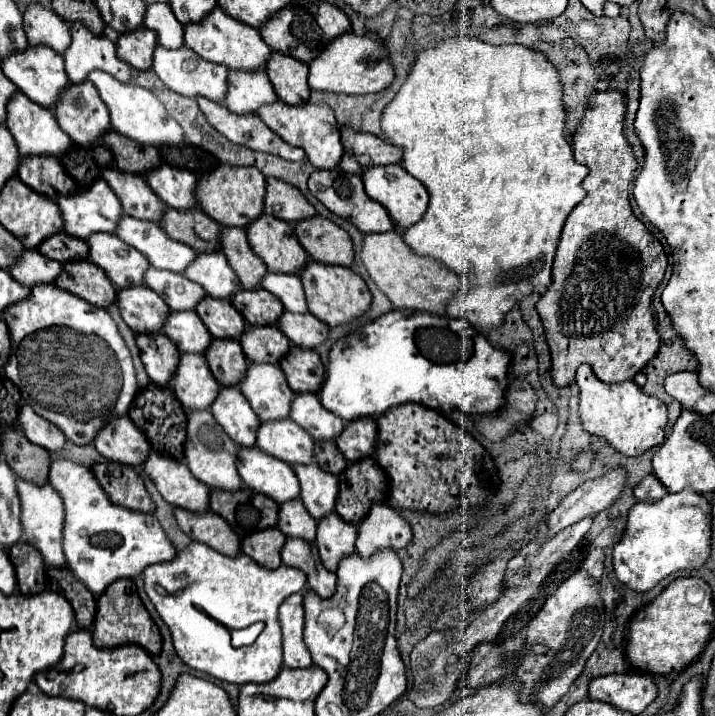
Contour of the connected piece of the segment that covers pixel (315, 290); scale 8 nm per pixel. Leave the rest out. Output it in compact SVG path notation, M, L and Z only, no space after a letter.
M308 259L308 263L300 269L300 279L304 283L308 311L312 315L316 315L320 321L328 323L330 327L348 323L370 309L372 295L366 287L364 279L358 273L354 273L350 267L326 265L326 263L318 263L314 259Z

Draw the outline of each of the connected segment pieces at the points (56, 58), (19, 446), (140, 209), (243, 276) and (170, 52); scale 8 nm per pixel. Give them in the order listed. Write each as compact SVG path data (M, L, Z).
M26 47L26 51L16 51L14 55L8 55L2 59L2 71L4 75L34 103L52 109L58 101L62 89L68 85L68 75L64 71L64 57L52 51L50 47Z
M4 427L2 429L2 455L10 469L36 485L46 483L50 455L46 449L30 443L20 427Z
M104 169L102 177L114 189L116 197L122 203L122 209L136 219L158 221L166 209L166 205L150 191L146 179L142 175L122 175L118 169Z
M222 227L220 247L236 277L240 279L244 289L260 287L260 279L266 273L264 261L250 249L246 241L246 233L240 227Z
M156 45L154 49L154 63L152 63L154 73L170 87L172 91L186 95L186 97L208 97L214 101L224 101L226 97L226 67L218 67L218 63L206 63L200 55L194 55L188 47L178 47L178 49L166 49L162 45Z

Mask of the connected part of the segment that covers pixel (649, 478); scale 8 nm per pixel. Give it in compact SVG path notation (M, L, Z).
M646 475L638 487L634 487L634 497L636 499L662 499L668 491L662 487L662 483L654 475Z

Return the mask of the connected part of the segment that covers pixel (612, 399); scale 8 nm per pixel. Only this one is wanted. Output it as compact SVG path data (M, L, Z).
M580 365L576 373L576 383L580 387L580 421L582 429L590 435L602 437L618 453L626 457L638 457L648 449L664 441L666 427L666 405L660 399L648 397L636 383L602 383L590 369L590 365Z

